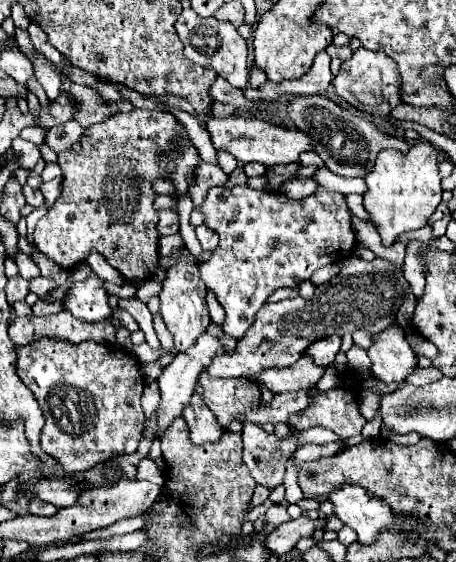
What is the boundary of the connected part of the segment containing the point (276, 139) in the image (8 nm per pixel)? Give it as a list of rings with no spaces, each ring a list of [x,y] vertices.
[[[214,117],[206,123],[206,127],[208,127],[214,147],[218,151],[232,153],[242,165],[246,165],[246,163],[262,163],[266,167],[288,165],[292,161],[298,161],[298,155],[302,151],[312,149],[312,141],[308,141],[308,137],[304,137],[304,133],[292,131],[292,129],[282,129],[282,127],[270,125],[266,121],[258,121],[258,119],[246,119],[246,117],[218,119],[218,117]]]

